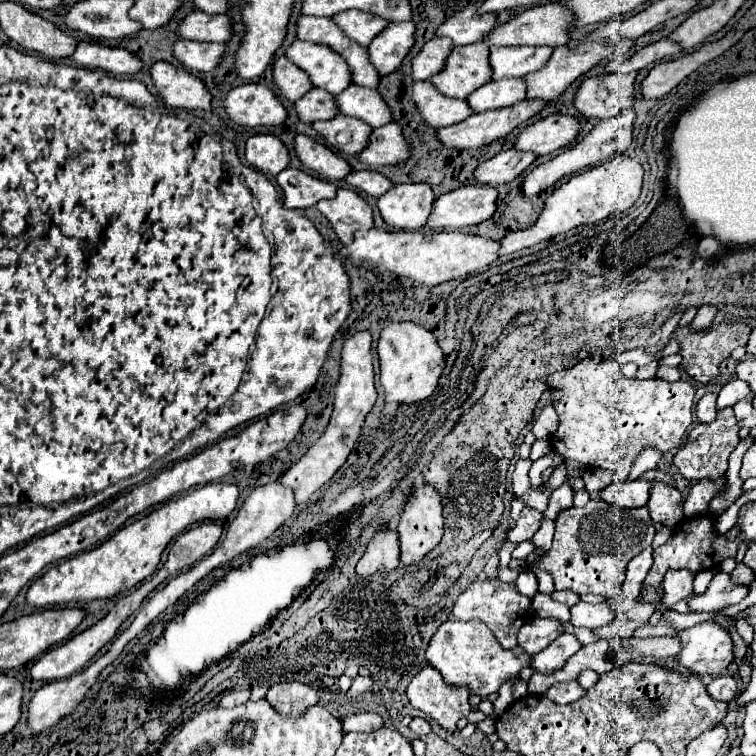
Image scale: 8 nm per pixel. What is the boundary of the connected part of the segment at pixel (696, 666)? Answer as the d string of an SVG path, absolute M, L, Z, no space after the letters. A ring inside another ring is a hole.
M714 620L676 630L674 638L680 642L676 664L696 676L720 676L734 660L732 638Z

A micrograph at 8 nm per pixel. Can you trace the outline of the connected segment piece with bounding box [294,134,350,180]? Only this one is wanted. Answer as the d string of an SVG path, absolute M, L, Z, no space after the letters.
M298 134L294 138L294 150L304 168L326 180L344 180L344 176L350 172L350 164L344 158L336 156L330 148L312 140L310 136Z

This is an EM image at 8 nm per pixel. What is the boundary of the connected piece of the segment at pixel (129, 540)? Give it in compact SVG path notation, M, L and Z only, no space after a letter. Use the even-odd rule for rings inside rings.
M212 482L196 488L190 494L178 496L164 506L156 508L148 516L120 528L112 538L96 546L94 550L82 552L70 560L52 566L44 576L40 576L26 592L26 602L36 608L56 606L56 604L76 604L112 598L118 592L126 592L148 578L162 556L166 544L188 526L200 520L224 520L238 502L238 486L226 482Z

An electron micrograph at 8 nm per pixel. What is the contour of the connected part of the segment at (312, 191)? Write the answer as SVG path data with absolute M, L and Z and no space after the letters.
M286 168L276 176L278 186L284 192L286 208L310 208L322 198L334 198L336 186L332 182L318 180L298 168Z

